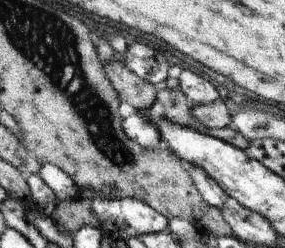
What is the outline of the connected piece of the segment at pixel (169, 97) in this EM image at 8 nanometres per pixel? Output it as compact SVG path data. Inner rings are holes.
M166 84L159 85L157 88L157 98L165 109L164 117L167 117L171 123L179 123L185 125L185 127L195 128L201 133L207 133L207 135L213 135L213 137L219 137L223 139L225 137L225 131L223 129L209 129L198 123L197 118L193 117L191 109L193 109L193 103L188 97L179 89L171 89Z

